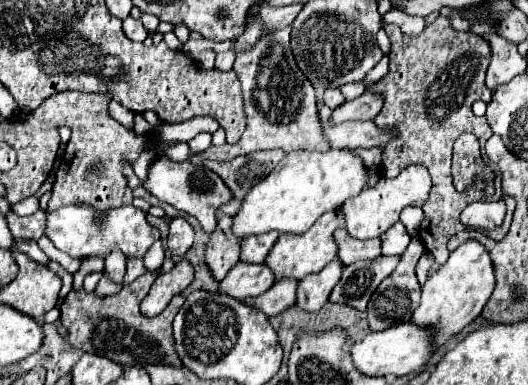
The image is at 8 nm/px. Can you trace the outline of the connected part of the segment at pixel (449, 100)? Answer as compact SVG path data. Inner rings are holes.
M438 17L432 25L412 37L400 31L398 25L386 25L386 35L392 41L392 49L388 53L390 69L388 73L368 85L366 89L372 93L380 93L384 97L384 107L380 115L374 119L376 125L396 127L400 137L390 141L384 147L384 175L398 175L406 163L420 163L428 167L432 175L432 191L430 199L424 203L424 221L420 227L420 237L426 249L434 255L436 263L442 265L448 259L448 239L466 227L460 223L460 213L468 203L476 201L498 201L502 199L501 177L495 173L495 193L490 199L484 195L486 188L482 177L476 177L474 185L466 192L458 192L452 185L450 175L450 159L452 145L460 137L460 133L474 133L478 137L483 160L489 160L484 152L486 141L492 137L492 129L484 117L476 117L472 113L472 103L476 99L488 101L492 93L484 85L484 75L488 61L492 57L492 49L488 41L472 31L460 33L450 25L448 17Z

